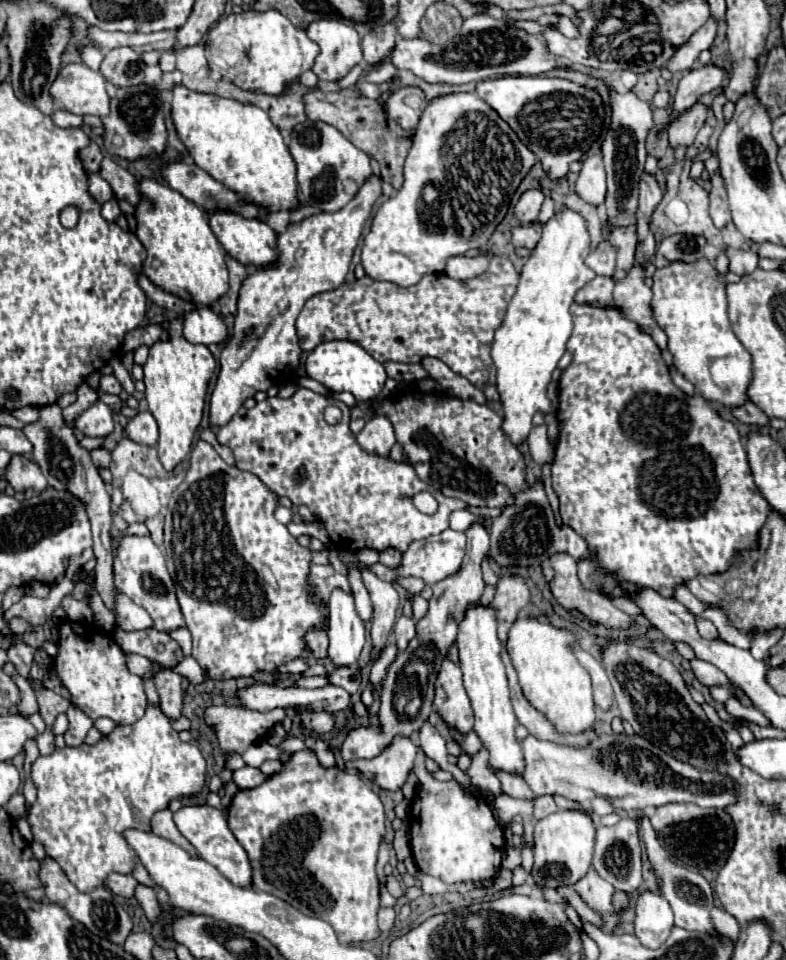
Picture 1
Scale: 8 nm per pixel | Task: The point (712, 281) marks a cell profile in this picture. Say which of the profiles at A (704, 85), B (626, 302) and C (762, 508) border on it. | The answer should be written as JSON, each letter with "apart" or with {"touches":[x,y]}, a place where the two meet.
{"A":"apart","B":{"touches":[655,318]},"C":{"touches":[703,398]}}

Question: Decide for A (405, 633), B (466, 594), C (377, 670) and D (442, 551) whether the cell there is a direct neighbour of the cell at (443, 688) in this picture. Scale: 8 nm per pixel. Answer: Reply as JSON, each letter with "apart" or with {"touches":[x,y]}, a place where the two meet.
{"A":"apart","B":{"touches":[434,683]},"C":"apart","D":"apart"}

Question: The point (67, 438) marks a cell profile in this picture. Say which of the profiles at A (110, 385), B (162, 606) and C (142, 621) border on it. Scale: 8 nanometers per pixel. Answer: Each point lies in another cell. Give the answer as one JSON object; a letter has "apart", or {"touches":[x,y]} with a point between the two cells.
{"A":"apart","B":{"touches":[112,569]},"C":{"touches":[113,600]}}

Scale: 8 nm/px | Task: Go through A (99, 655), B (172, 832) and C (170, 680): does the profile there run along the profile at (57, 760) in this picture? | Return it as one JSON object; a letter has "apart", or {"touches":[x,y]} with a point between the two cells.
{"A":{"touches":[137,720]},"B":{"touches":[154,816]},"C":{"touches":[163,714]}}

